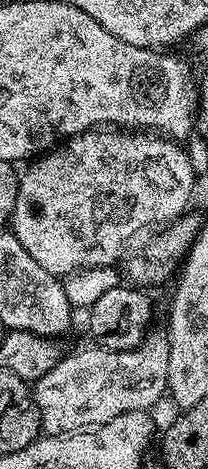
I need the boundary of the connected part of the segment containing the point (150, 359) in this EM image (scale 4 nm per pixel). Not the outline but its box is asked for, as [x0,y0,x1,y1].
[32,331,170,436]

